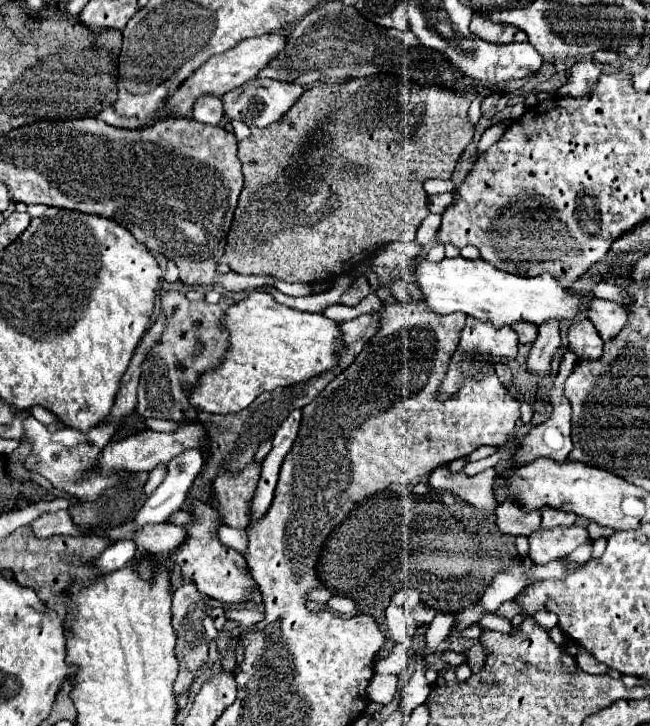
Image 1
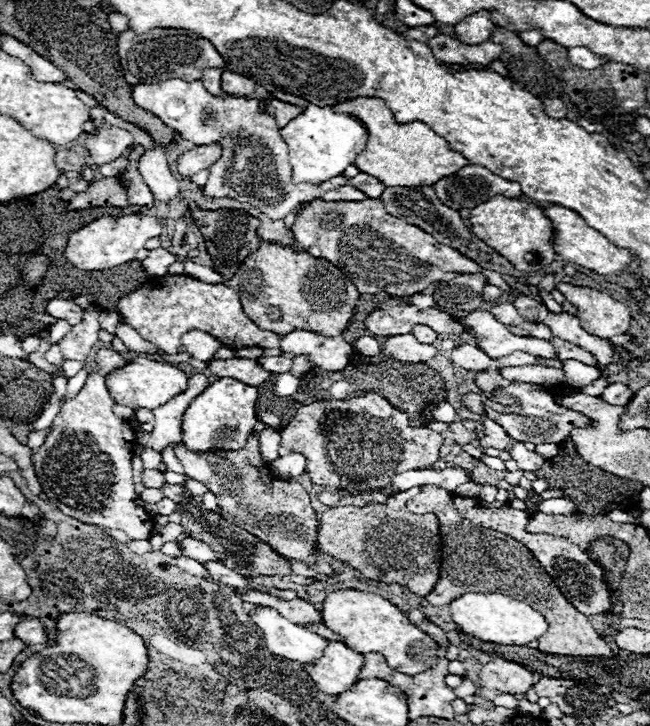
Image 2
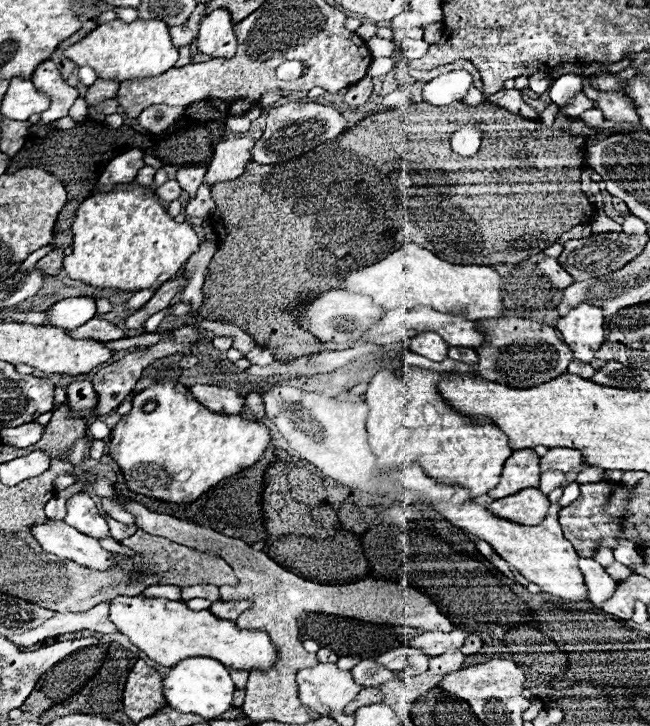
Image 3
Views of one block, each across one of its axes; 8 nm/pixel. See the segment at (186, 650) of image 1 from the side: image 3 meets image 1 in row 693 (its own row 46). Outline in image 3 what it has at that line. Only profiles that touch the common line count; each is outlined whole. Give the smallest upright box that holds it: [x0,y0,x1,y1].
[170,4,206,48]

